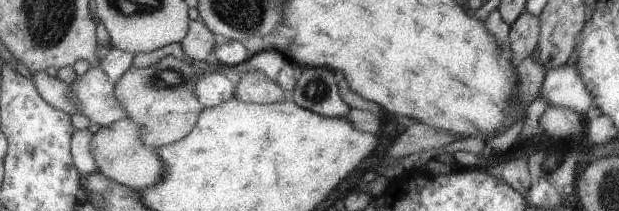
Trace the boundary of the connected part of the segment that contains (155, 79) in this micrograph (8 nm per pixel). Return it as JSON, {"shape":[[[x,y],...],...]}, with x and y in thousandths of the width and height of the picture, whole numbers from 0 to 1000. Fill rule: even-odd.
{"shape":[[[271,261],[244,313],[210,322],[187,389],[183,445],[202,512],[205,559],[231,607],[233,673],[239,692],[273,687],[310,626],[330,517],[312,427],[334,322],[326,289],[302,294]]]}

